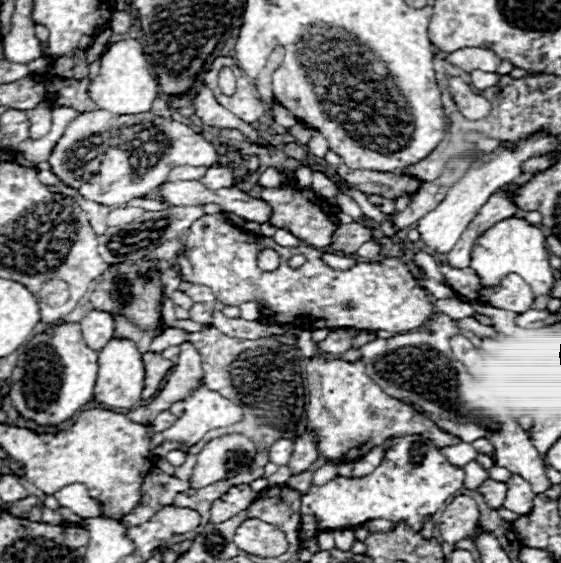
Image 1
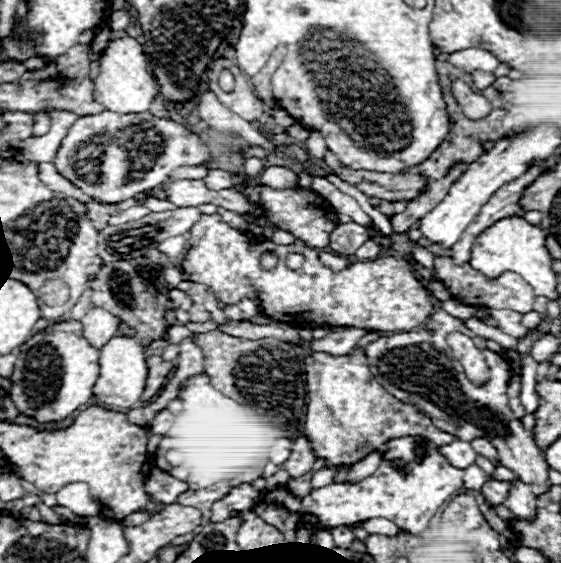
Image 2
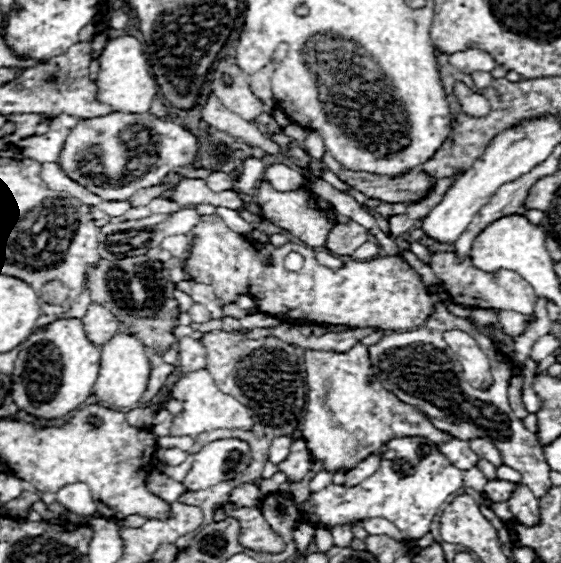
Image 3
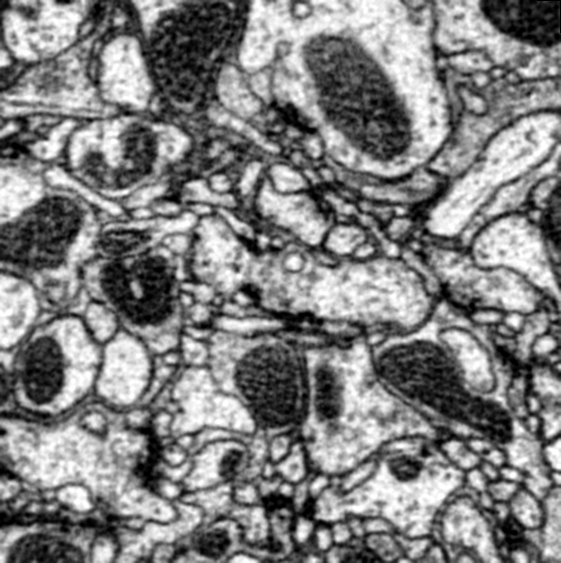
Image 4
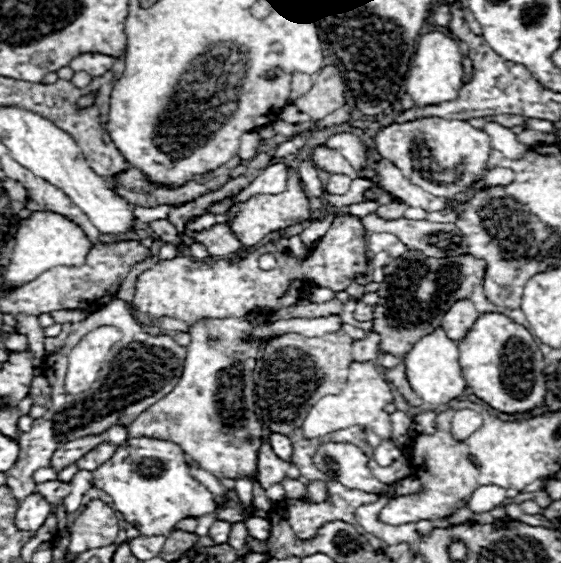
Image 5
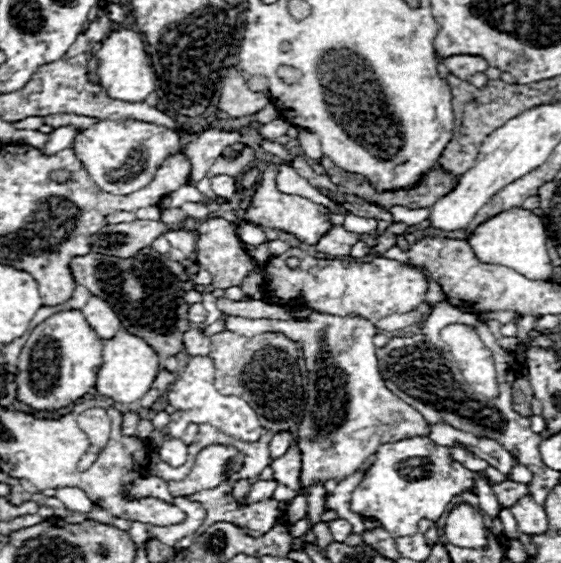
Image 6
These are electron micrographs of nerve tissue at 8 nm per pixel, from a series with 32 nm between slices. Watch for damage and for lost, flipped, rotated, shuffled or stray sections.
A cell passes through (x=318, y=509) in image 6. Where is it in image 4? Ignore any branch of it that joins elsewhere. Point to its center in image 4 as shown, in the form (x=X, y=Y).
(x=319, y=482)

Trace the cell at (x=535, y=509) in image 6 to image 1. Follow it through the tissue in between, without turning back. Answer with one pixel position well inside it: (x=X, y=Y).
(x=519, y=499)

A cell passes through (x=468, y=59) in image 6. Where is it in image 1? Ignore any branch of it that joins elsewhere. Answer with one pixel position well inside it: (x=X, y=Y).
(x=467, y=59)

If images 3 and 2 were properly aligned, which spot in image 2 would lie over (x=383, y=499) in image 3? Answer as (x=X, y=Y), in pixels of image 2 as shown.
(x=383, y=499)

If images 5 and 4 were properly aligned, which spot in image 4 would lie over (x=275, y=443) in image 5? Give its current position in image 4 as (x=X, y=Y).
(x=285, y=443)

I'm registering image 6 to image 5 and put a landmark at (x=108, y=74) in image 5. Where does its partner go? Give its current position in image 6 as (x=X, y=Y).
(x=452, y=74)

